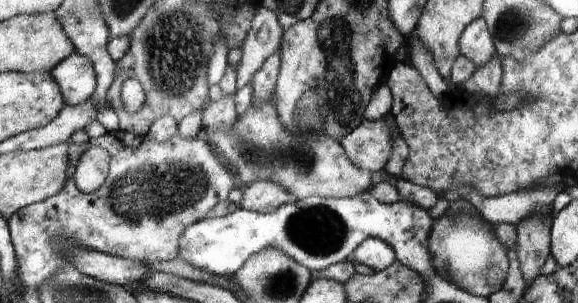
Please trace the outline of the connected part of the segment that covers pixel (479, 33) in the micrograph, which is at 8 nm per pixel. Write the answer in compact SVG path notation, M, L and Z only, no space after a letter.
M482 17L476 19L463 34L461 54L469 58L476 68L486 66L497 55L489 26Z

